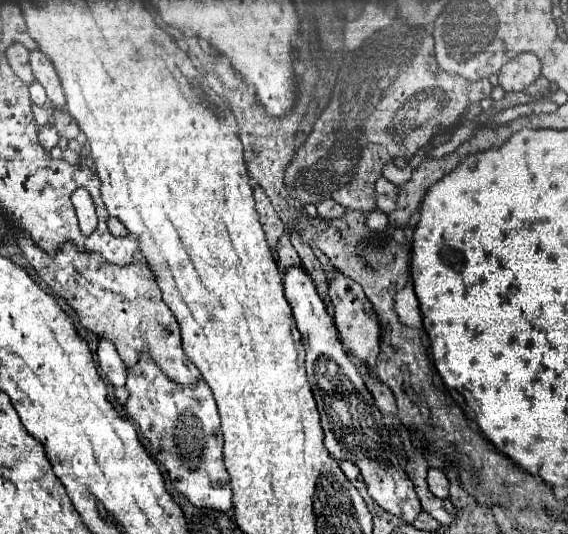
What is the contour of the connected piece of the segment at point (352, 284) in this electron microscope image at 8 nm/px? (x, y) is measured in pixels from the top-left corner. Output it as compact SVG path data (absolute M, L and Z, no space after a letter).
M336 273L334 281L330 285L330 301L334 303L334 323L340 333L340 341L344 343L344 347L348 349L348 353L354 359L364 363L368 367L368 371L374 371L376 357L380 353L382 329L380 329L380 319L378 319L372 303L368 301L368 297L364 295L362 287L356 281L352 281L350 277L346 277L344 273Z

